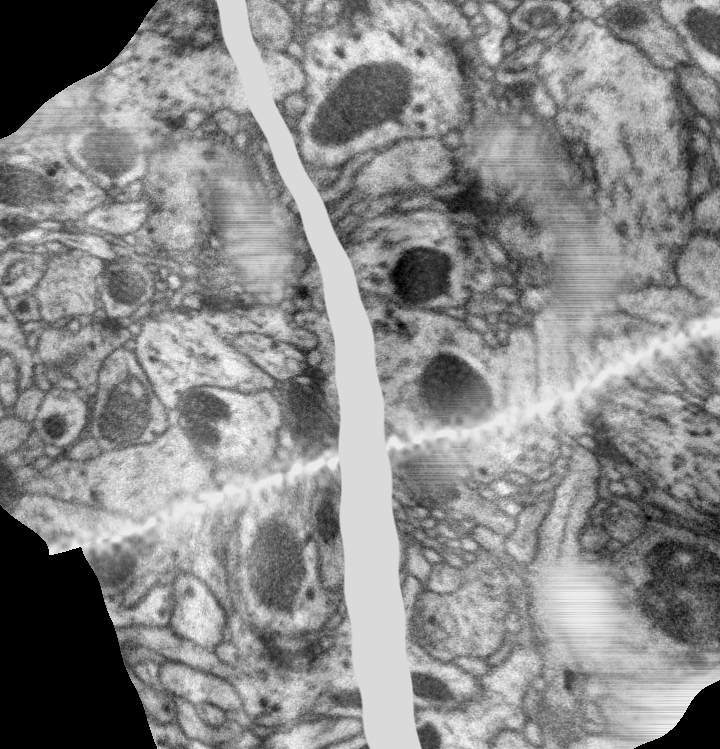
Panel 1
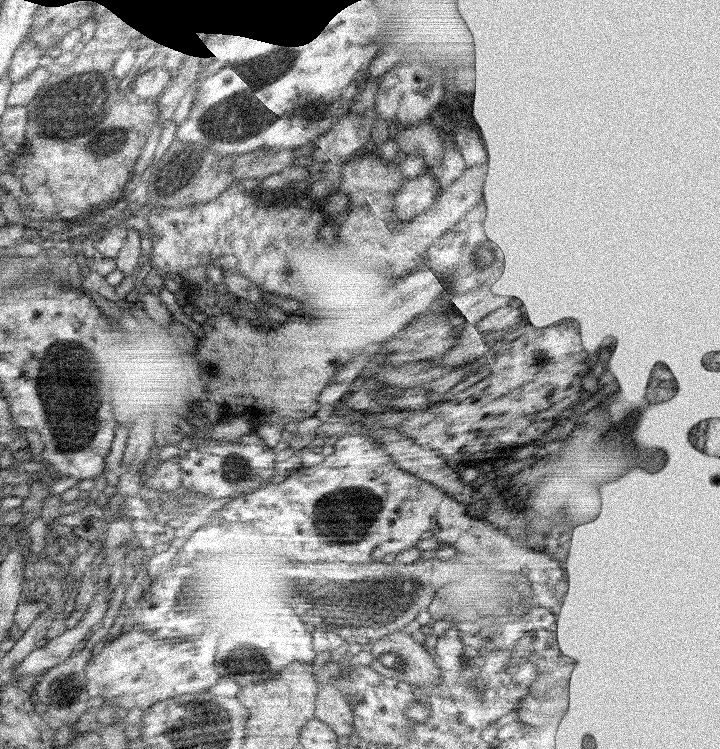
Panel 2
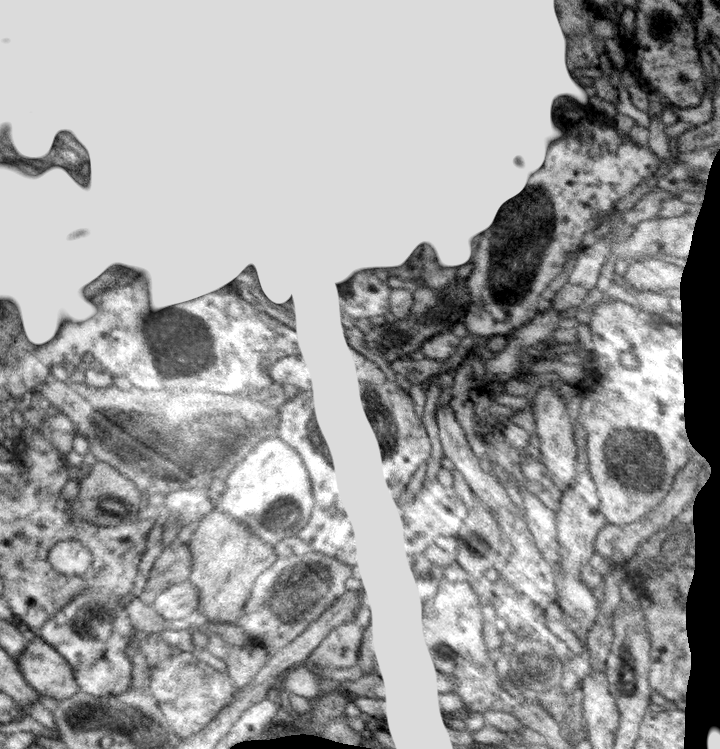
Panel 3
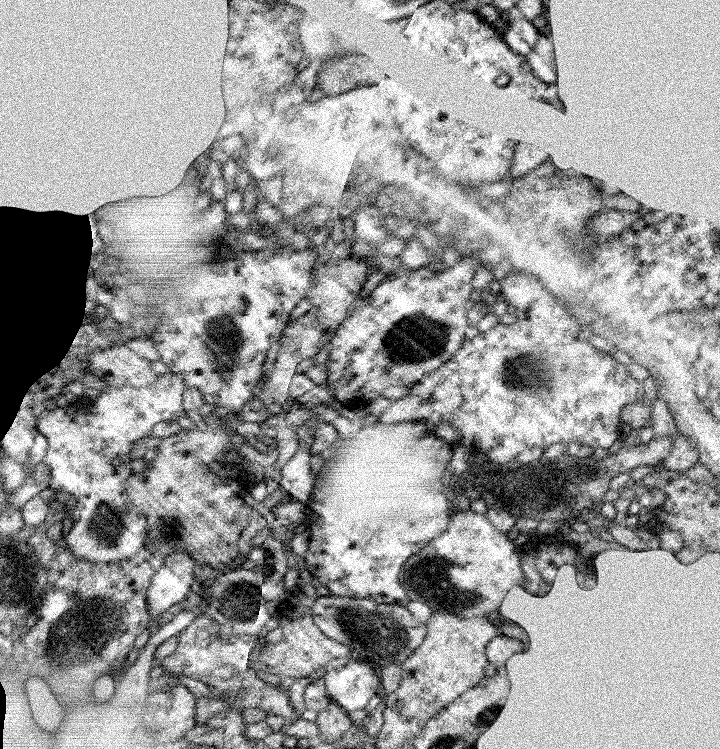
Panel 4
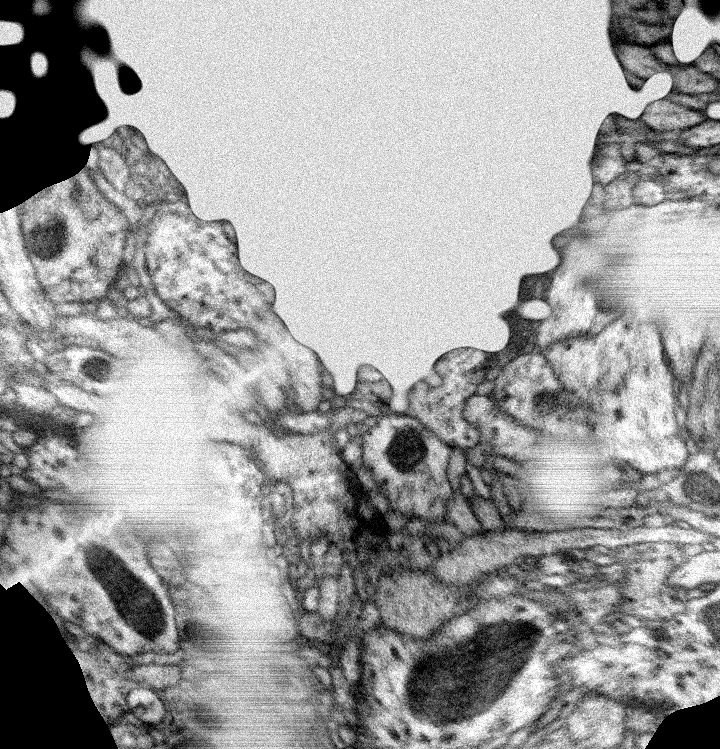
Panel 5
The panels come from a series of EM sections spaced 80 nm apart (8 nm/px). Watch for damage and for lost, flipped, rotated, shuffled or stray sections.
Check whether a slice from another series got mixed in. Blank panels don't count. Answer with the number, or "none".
none

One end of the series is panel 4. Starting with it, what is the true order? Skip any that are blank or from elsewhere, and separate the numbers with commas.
4, 1, 5, 2, 3

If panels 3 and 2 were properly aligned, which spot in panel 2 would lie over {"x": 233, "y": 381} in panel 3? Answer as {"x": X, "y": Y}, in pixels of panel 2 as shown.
{"x": 300, "y": 547}

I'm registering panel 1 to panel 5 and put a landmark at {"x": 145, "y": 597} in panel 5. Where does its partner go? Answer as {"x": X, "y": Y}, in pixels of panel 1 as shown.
{"x": 704, "y": 42}

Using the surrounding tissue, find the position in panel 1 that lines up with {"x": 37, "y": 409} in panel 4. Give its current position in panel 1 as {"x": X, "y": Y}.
{"x": 146, "y": 27}

